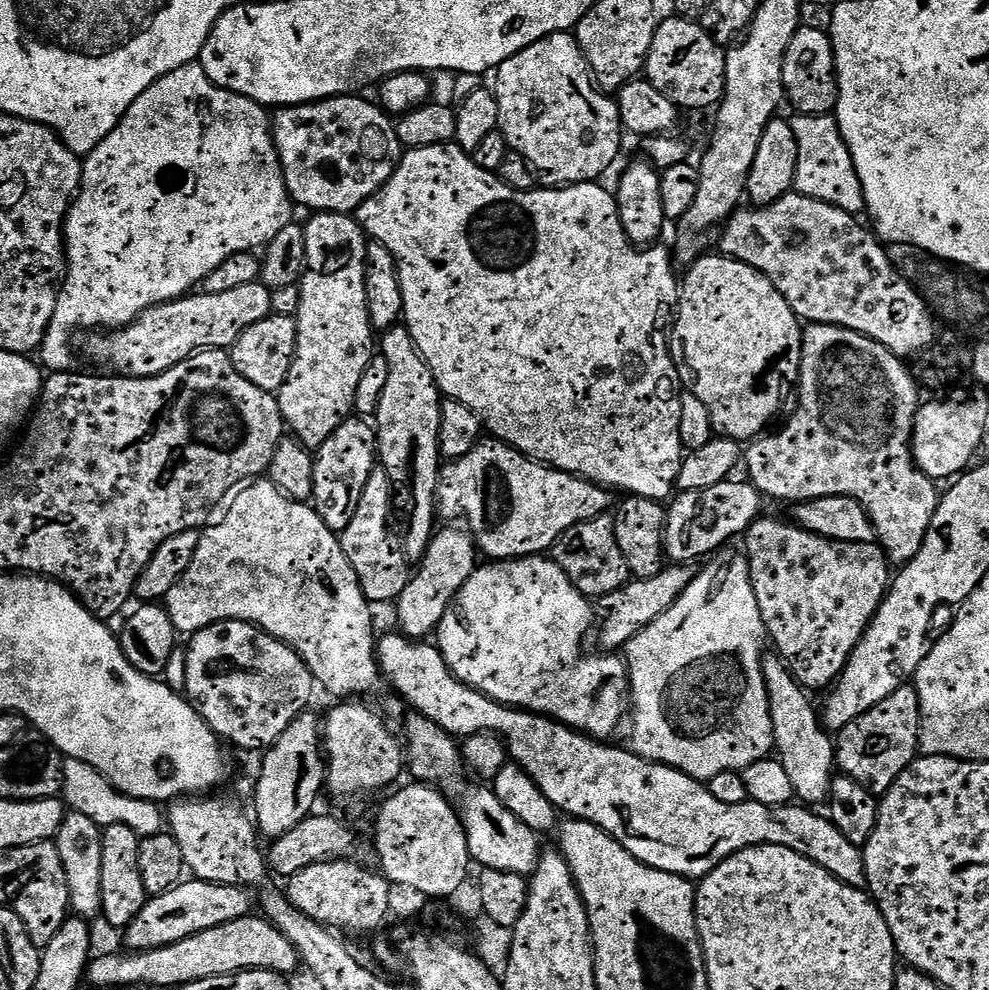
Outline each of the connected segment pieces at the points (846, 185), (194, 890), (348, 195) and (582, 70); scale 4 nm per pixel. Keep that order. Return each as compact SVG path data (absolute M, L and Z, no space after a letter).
M796 114L793 117L790 123L794 130L794 138L798 138L795 191L802 196L826 202L830 206L838 206L838 210L853 214L863 213L865 207L862 182L858 178L858 170L854 170L850 150L842 138L835 115L801 116Z
M188 878L166 890L166 894L149 898L142 910L138 910L134 922L123 929L122 936L129 944L127 947L134 952L149 952L151 948L170 946L214 926L222 926L249 915L253 911L254 900L248 896L251 895L245 889L234 884L211 884L205 880Z
M349 94L346 96L331 96L325 100L316 100L313 104L292 104L288 108L276 108L274 115L271 117L272 137L276 143L276 153L280 159L280 169L284 175L284 185L288 187L288 194L293 205L304 208L312 208L313 213L317 212L342 212L345 214L354 214L362 206L362 202L366 202L366 198L370 198L378 190L382 190L382 186L386 186L386 182L390 182L390 178L394 174L396 165L400 163L402 155L402 145L393 117L385 112L379 103L371 104L368 100L363 100L363 95Z
M555 32L523 48L502 62L495 69L495 76L499 131L503 132L509 149L522 154L522 158L532 164L545 185L567 186L599 181L600 175L619 158L622 137L620 111L615 99L598 87L588 60L582 54L580 43L572 32Z

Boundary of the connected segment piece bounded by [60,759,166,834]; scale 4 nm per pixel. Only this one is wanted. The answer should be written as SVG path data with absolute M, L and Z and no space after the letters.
M65 759L60 790L65 805L71 811L86 814L86 818L90 818L102 830L110 826L130 826L130 830L141 834L165 831L166 816L157 801L134 798L119 792L99 770L81 760Z

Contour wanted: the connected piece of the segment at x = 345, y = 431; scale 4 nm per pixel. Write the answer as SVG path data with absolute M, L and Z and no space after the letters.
M360 418L345 420L338 430L334 430L334 434L330 434L330 438L326 438L322 447L315 449L314 459L316 465L311 503L330 531L339 534L350 526L350 518L354 518L354 510L358 510L362 490L366 490L370 474L378 467L375 427Z

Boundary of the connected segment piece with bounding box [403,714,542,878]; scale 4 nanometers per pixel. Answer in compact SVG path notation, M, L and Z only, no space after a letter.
M412 714L409 717L409 720L404 724L405 737L403 736L406 741L407 771L409 773L412 771L411 779L413 781L431 784L432 787L439 788L449 800L454 802L459 811L462 826L466 830L466 840L470 846L473 861L477 865L480 864L481 869L506 870L510 874L518 874L525 878L531 877L537 866L540 865L542 845L540 845L541 837L538 833L530 826L526 826L526 822L522 822L514 814L510 814L510 810L506 810L506 806L498 799L491 787L479 788L476 784L467 784L464 781L466 761L462 755L461 745L457 743L450 733L442 730L442 726L427 720L425 716Z

